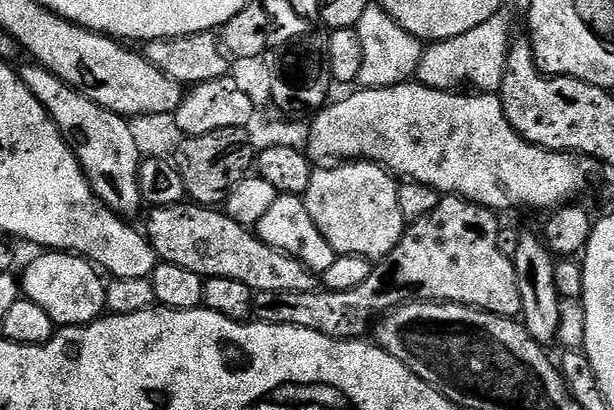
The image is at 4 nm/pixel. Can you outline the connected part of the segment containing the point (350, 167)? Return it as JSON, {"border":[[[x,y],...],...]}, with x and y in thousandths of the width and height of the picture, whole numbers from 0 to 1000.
{"border":[[[560,390],[510,412],[505,459],[492,478],[505,537],[531,576],[547,622],[568,620],[601,634],[627,629],[656,576],[661,544],[648,507],[647,437],[612,395]]]}

